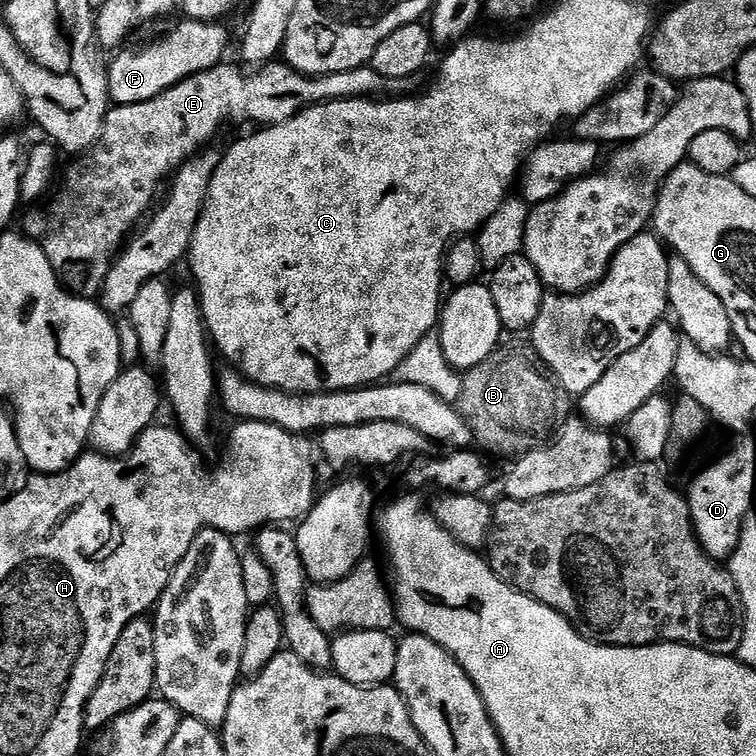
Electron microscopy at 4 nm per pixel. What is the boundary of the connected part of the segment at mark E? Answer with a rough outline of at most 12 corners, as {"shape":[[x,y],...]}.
{"shape":[[221,62],[109,107],[23,235],[101,295],[177,168],[223,130],[376,98],[371,66]]}

